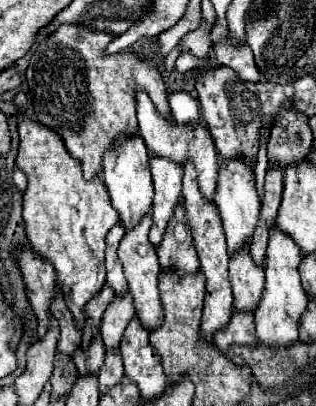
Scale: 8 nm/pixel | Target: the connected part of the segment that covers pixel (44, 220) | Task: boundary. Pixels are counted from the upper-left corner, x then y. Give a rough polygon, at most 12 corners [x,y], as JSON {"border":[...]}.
{"border":[[20,116],[16,168],[34,252],[66,304],[106,280],[120,218],[52,128]]}

